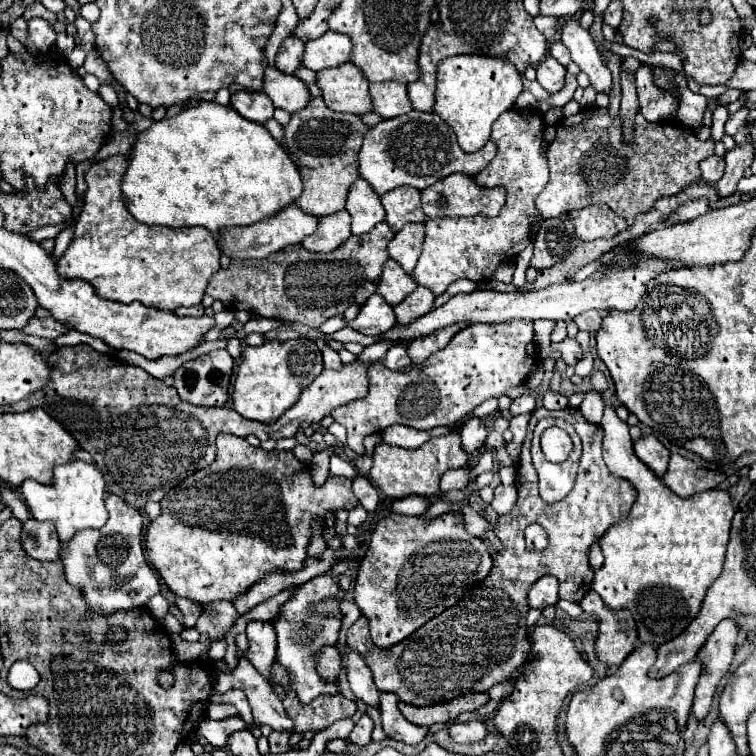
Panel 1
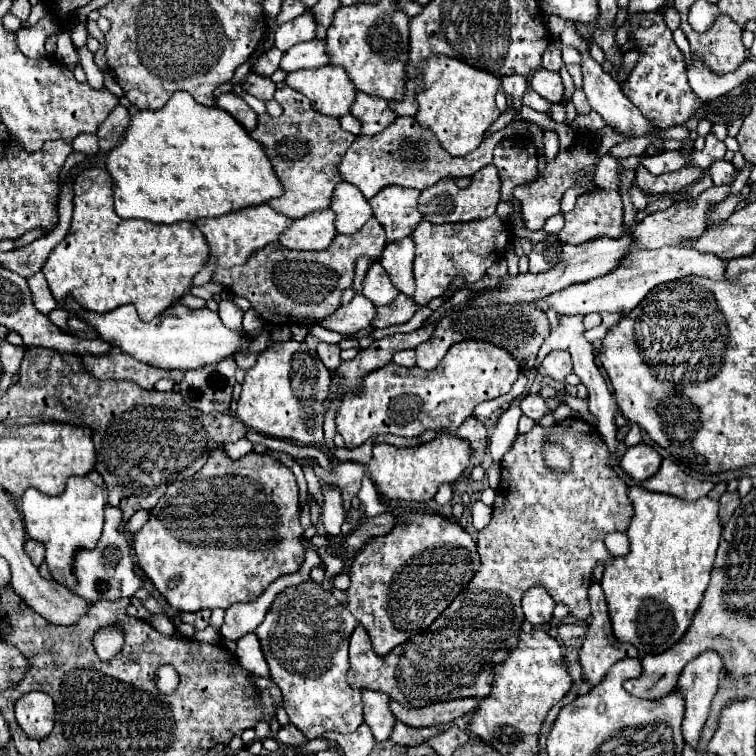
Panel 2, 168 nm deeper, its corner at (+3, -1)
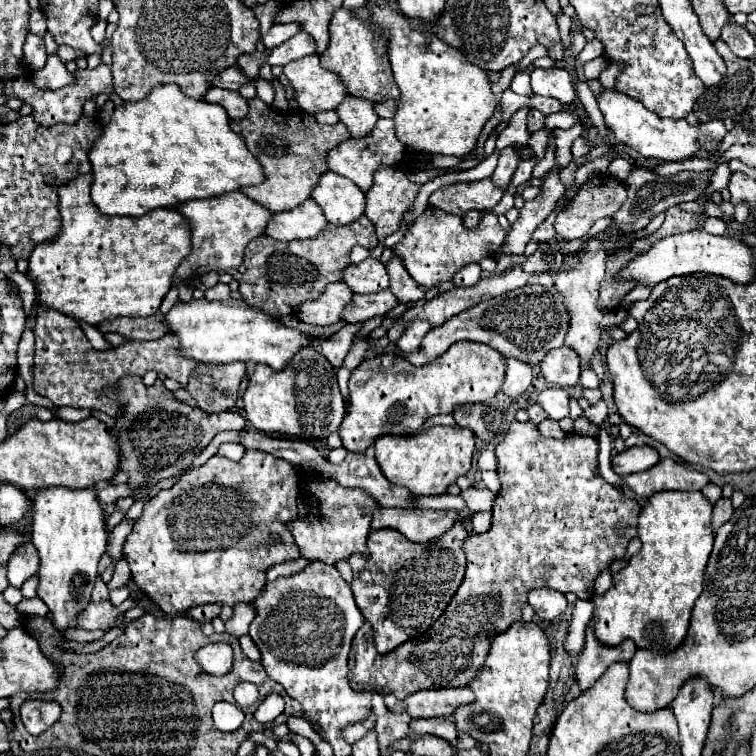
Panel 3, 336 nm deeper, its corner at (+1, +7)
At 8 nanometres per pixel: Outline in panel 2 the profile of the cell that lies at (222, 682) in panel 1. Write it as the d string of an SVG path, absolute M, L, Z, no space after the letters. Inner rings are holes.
M292 724L286 726L286 728L280 728L276 740L282 744L282 746L290 746L290 748L298 748L302 744L306 744L306 738L302 736L302 732L298 728L294 728Z

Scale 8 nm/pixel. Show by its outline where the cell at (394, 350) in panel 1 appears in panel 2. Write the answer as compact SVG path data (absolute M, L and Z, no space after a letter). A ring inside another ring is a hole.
M400 350L394 354L394 362L400 366L414 366L416 364L416 356L414 350Z

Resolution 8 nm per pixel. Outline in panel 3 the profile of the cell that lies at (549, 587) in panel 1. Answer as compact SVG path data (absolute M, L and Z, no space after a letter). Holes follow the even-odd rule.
M536 588L528 592L528 604L542 620L554 620L566 610L564 594L550 590L550 588Z

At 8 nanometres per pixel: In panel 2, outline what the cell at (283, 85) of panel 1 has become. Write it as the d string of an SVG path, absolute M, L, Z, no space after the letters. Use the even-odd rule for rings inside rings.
M250 72L250 74L244 78L244 82L240 82L240 86L242 86L248 94L252 94L252 96L256 96L256 98L260 98L260 100L272 100L272 98L274 98L274 90L276 90L276 86L274 86L274 82L272 82L270 78L258 76L258 74L254 74L254 72Z

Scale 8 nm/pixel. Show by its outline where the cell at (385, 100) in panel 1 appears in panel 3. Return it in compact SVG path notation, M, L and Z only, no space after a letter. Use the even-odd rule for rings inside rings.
M346 96L344 102L336 108L340 122L344 122L352 134L352 138L364 138L372 132L378 122L374 104L360 96Z

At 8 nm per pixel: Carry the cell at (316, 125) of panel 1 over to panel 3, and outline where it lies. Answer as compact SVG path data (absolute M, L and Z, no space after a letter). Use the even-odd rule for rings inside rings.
M260 98L248 100L248 104L250 104L248 116L242 120L230 120L230 126L234 132L244 136L246 146L260 160L266 180L264 184L242 188L242 192L252 200L256 200L258 204L264 204L272 212L292 210L312 198L312 190L316 188L320 176L328 172L326 164L328 150L348 140L350 132L342 122L334 126L320 124L312 114L306 114L302 110L276 112Z

